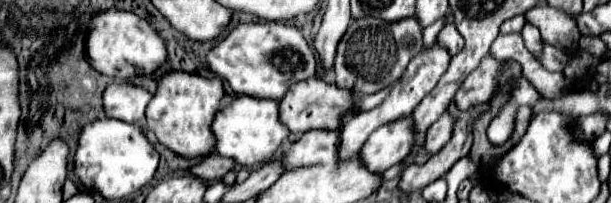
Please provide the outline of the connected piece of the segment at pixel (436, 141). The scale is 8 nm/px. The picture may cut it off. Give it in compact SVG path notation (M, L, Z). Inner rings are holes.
M444 112L444 114L428 128L424 146L426 146L426 150L428 150L430 154L436 154L436 152L450 140L452 130L454 130L454 122L456 122L456 118L454 118L450 112Z

